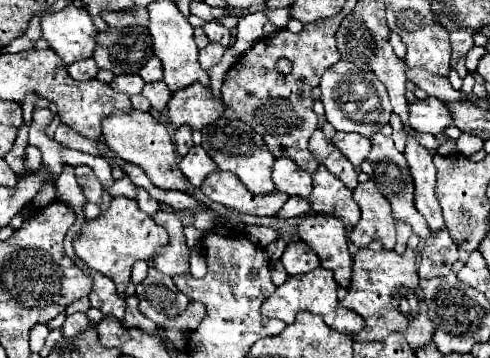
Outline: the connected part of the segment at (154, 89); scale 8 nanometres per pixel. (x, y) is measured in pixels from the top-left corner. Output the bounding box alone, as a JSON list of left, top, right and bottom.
[141,82,171,112]

